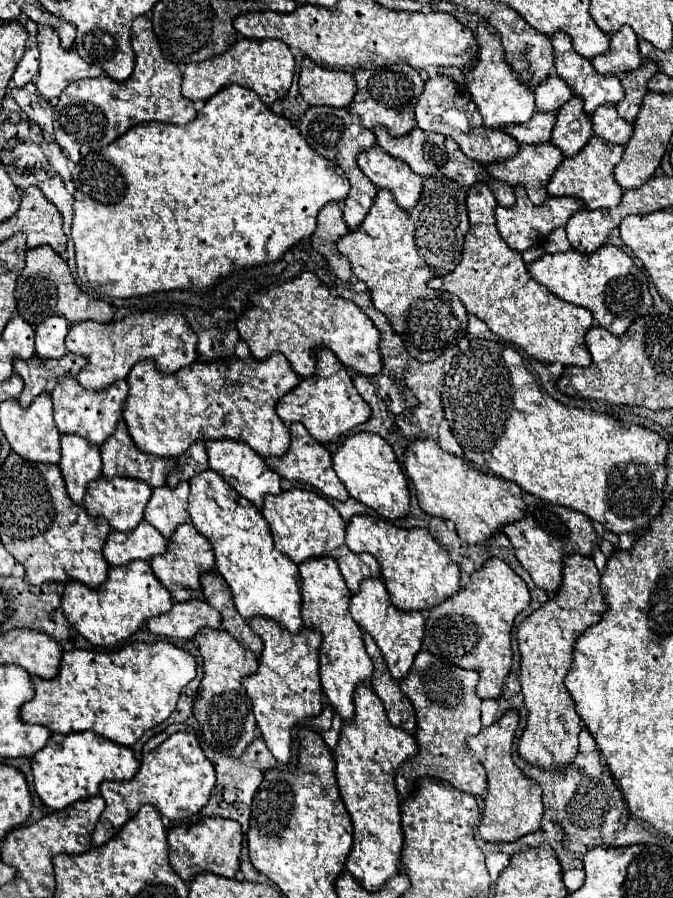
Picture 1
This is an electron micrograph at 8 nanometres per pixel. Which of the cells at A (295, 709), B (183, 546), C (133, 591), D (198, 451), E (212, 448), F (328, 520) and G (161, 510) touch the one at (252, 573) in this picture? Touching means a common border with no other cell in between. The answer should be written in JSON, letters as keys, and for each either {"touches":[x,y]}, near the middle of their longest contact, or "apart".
{"A":{"touches":[278,622]},"B":{"touches":[209,543]},"C":"apart","D":{"touches":[199,473]},"E":{"touches":[234,489]},"F":{"touches":[273,540]},"G":{"touches":[188,502]}}

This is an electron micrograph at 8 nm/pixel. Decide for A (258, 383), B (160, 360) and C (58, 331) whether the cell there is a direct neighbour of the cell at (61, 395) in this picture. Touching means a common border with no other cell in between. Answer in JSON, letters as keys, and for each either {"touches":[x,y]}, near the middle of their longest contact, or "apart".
{"A":{"touches":[125,399]},"B":{"touches":[102,389]},"C":"apart"}

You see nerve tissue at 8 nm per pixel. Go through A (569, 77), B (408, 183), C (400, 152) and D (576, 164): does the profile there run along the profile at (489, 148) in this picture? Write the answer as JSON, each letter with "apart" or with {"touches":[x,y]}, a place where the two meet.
{"A":"apart","B":"apart","C":{"touches":[431,132]},"D":"apart"}

